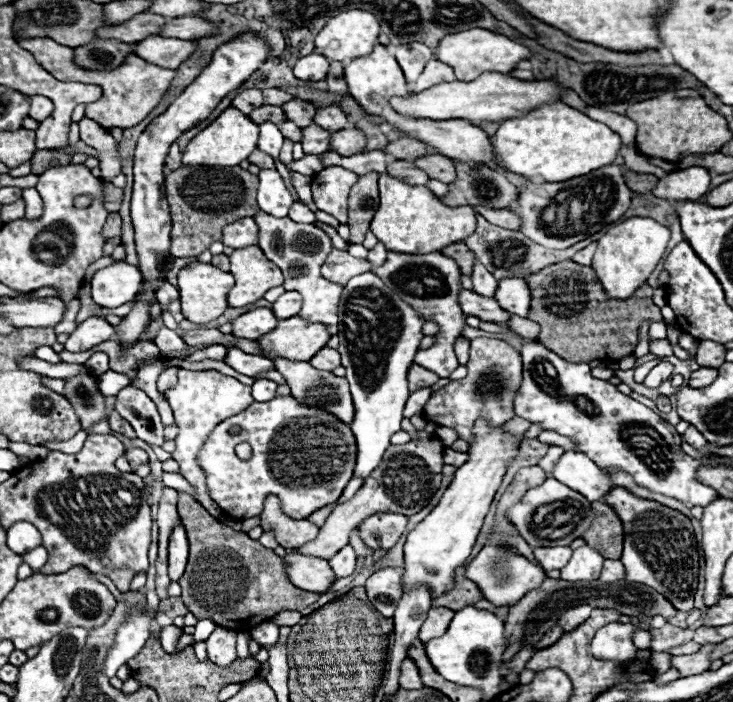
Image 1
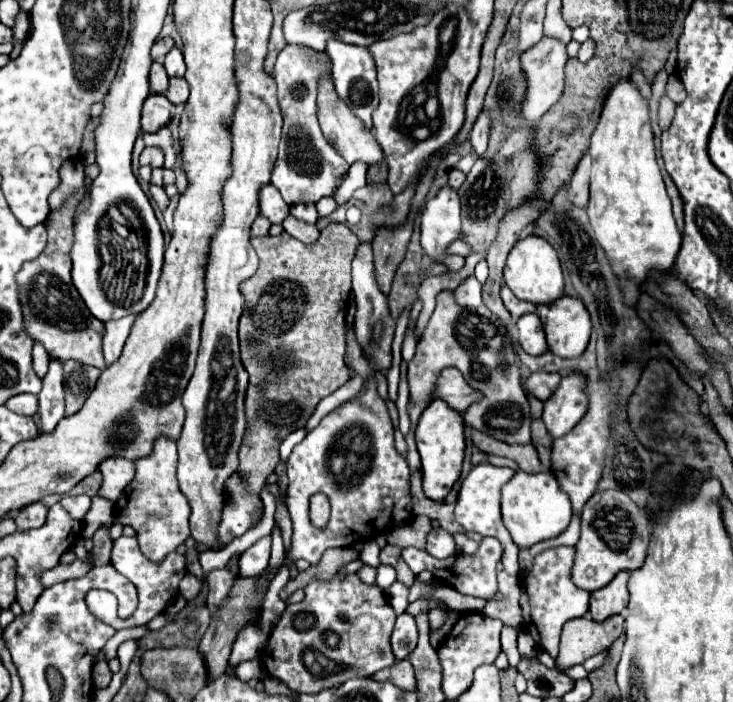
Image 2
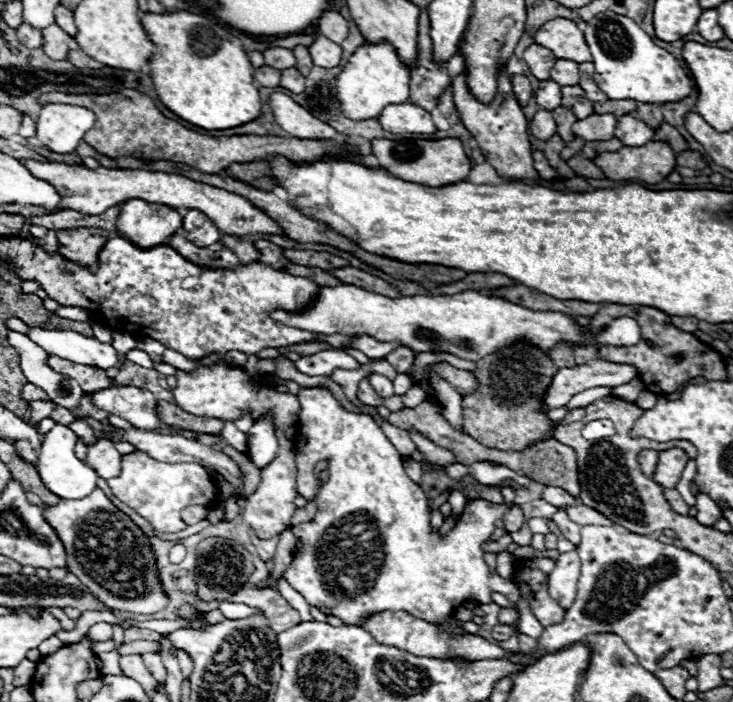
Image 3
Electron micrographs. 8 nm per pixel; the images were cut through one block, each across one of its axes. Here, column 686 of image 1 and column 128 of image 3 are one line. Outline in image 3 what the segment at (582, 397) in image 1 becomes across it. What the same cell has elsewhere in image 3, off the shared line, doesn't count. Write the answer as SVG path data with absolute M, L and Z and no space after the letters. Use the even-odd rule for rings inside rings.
M144 452L122 456L122 472L120 472L120 476L110 478L108 480L108 486L110 486L112 494L118 500L122 500L132 510L136 510L140 516L144 516L160 532L180 532L180 530L184 530L184 520L180 518L180 510L184 506L190 506L190 504L212 506L216 502L216 486L212 482L212 476L202 466L192 464L192 462L190 464L186 464L186 462L180 462L180 464L164 464L164 462L158 462L158 460L150 458L150 456L146 456Z

